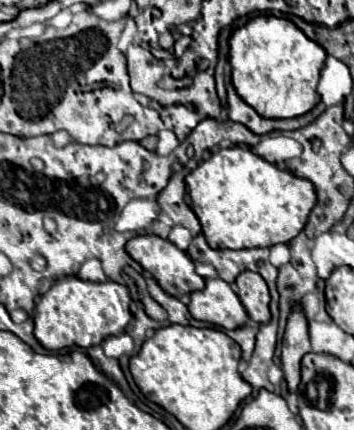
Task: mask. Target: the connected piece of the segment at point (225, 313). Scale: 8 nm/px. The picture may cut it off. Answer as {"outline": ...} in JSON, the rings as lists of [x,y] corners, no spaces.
{"outline":[[[206,280],[206,288],[190,294],[188,310],[192,318],[220,326],[224,330],[242,328],[248,322],[248,314],[240,298],[232,292],[224,280]]]}

